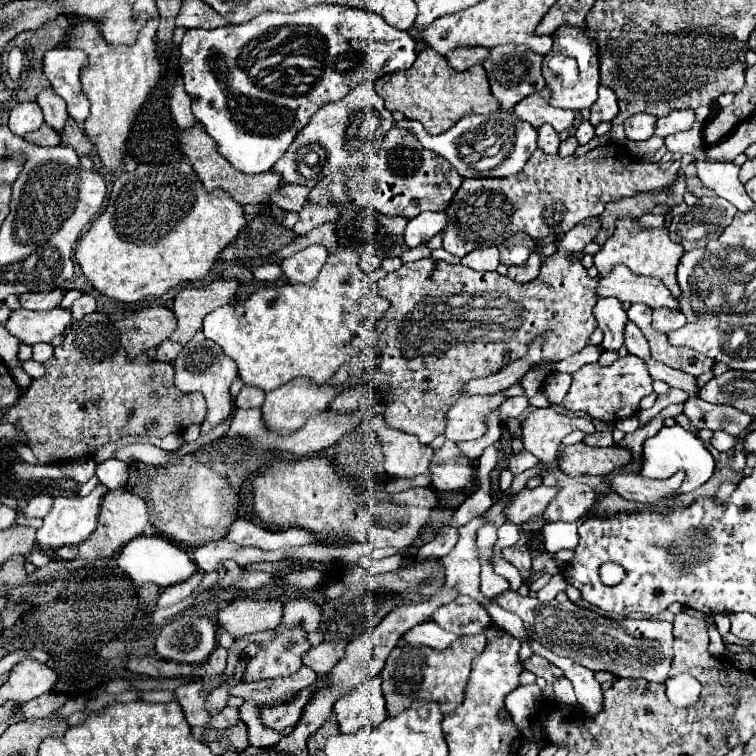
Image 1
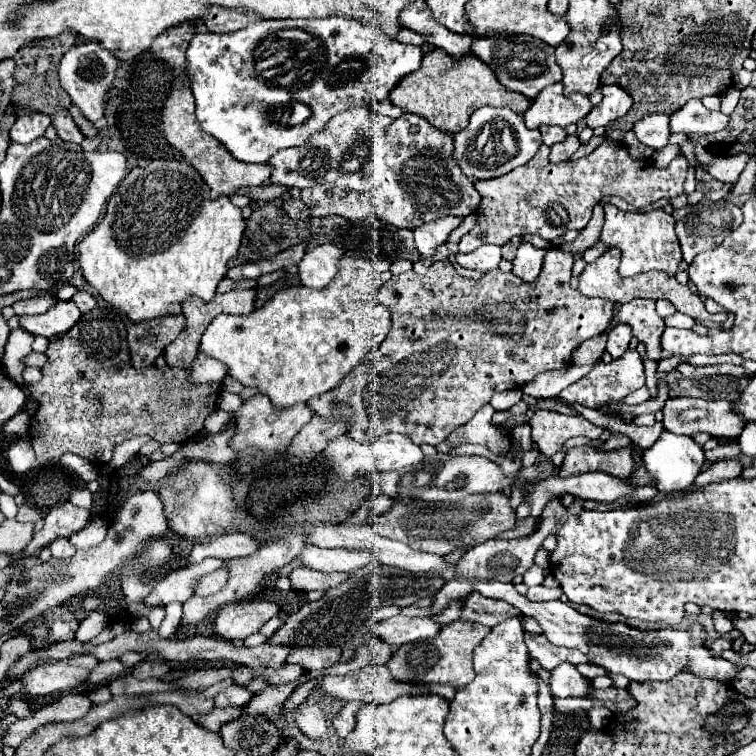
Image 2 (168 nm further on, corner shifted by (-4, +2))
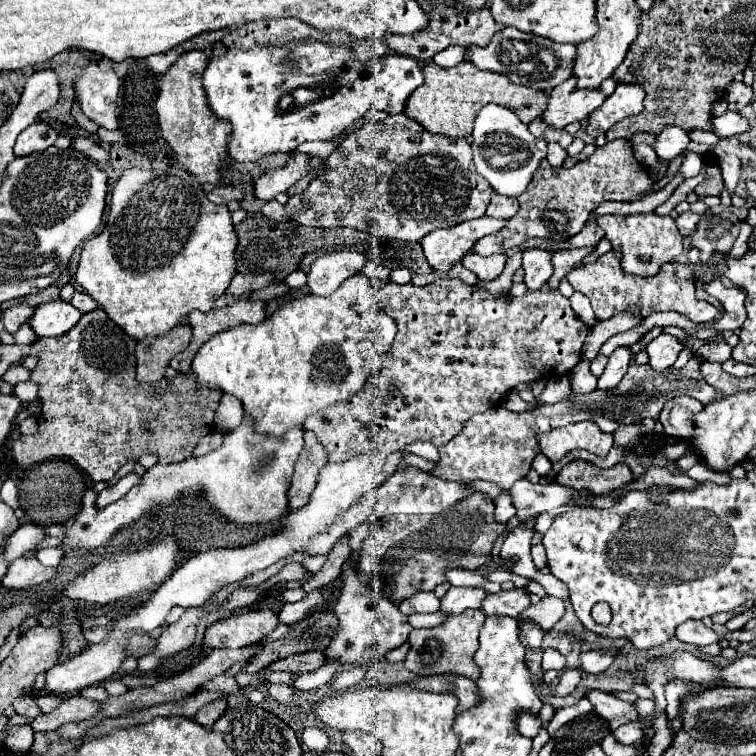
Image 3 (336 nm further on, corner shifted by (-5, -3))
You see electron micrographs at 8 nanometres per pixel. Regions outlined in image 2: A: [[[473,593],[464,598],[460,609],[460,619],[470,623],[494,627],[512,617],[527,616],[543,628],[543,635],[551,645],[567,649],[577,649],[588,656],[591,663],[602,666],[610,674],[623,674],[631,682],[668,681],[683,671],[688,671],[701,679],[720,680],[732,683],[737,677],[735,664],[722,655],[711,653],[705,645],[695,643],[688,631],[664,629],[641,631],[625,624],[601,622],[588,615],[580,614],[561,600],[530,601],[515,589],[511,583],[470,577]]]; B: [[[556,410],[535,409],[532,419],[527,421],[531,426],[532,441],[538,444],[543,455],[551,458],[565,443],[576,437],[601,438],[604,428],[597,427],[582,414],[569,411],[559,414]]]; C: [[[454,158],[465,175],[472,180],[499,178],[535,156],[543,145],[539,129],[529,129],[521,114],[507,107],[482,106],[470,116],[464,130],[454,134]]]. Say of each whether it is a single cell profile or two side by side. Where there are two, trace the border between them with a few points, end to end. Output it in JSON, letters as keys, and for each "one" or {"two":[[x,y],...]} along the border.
{"A":{"two":[[474,591],[476,590],[494,599],[507,601],[514,605],[522,615]]},"B":"one","C":"one"}

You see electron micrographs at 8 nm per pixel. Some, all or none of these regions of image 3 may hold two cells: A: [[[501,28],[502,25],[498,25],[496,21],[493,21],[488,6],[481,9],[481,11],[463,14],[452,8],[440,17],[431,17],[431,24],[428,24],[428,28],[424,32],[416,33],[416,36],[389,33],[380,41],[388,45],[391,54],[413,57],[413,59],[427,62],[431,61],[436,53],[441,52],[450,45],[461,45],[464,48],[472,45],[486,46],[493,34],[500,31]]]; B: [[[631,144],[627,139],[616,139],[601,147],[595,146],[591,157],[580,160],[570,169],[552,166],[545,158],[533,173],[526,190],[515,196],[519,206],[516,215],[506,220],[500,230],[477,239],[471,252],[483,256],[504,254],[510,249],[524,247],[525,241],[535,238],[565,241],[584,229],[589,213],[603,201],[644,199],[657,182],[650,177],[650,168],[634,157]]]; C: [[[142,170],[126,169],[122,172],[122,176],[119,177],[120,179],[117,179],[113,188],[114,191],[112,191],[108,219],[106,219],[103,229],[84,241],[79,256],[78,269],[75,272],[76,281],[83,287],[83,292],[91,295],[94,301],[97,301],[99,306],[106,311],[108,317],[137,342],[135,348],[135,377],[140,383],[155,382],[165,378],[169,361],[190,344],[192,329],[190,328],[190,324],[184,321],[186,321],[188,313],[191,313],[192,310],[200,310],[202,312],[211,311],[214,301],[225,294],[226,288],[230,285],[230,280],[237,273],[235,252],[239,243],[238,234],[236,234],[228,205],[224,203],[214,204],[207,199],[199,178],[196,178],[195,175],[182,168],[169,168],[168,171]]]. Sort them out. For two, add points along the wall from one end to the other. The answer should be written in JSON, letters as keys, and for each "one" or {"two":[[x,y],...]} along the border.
{"A":"one","B":"one","C":{"two":[[184,322],[176,324],[163,335],[151,337],[148,335],[136,341]]}}

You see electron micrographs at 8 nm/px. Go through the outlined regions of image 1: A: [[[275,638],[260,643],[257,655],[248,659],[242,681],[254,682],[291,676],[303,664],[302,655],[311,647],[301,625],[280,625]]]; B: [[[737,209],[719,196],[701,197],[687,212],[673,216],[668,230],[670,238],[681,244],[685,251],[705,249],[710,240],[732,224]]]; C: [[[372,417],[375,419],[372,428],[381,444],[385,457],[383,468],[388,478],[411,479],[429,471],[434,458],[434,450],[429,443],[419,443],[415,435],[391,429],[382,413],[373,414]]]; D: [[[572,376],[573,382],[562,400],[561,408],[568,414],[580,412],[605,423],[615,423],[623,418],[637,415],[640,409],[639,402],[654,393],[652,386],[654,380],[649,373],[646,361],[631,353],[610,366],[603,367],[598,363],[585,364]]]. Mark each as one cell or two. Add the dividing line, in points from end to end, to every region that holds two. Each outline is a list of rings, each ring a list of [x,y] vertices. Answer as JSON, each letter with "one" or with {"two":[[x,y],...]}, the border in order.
{"A":"one","B":"one","C":"one","D":"one"}

